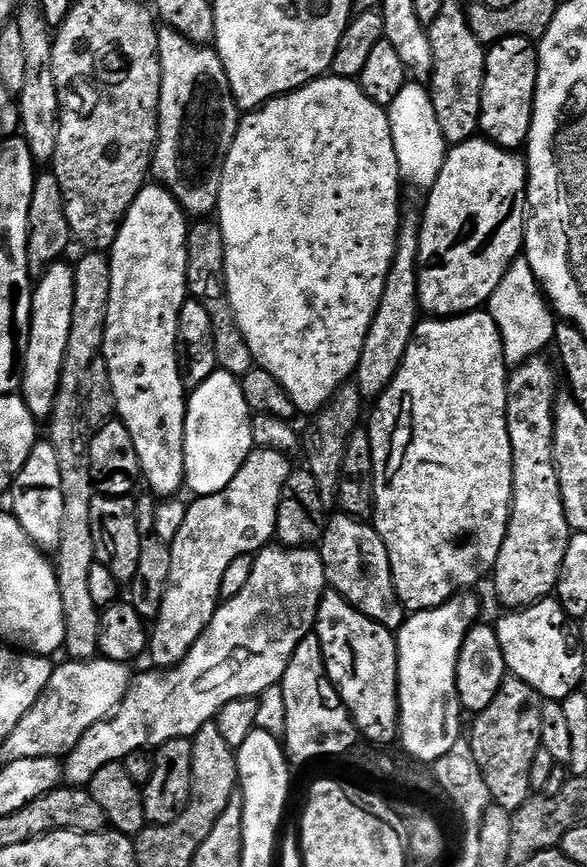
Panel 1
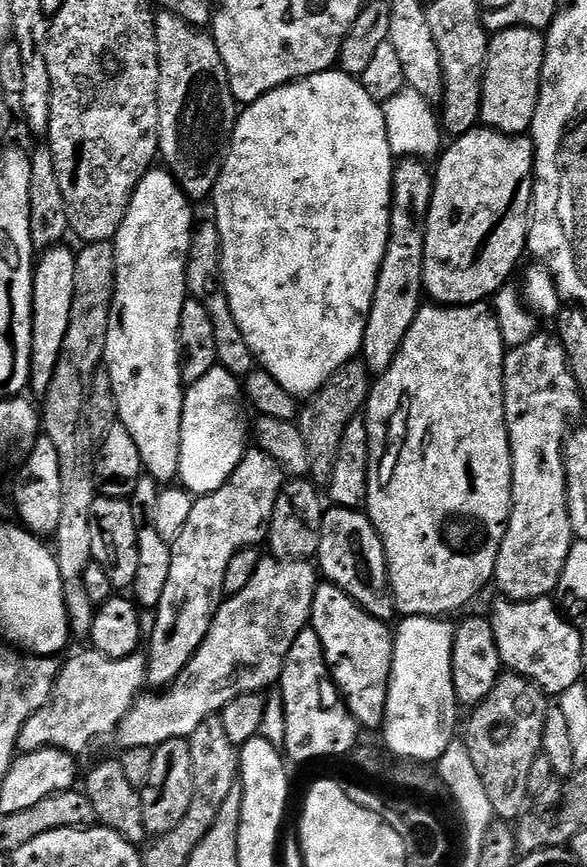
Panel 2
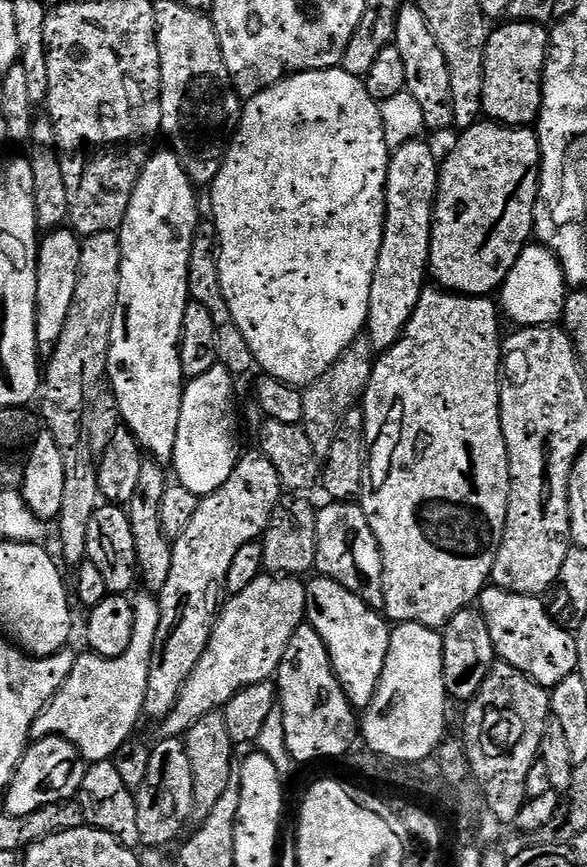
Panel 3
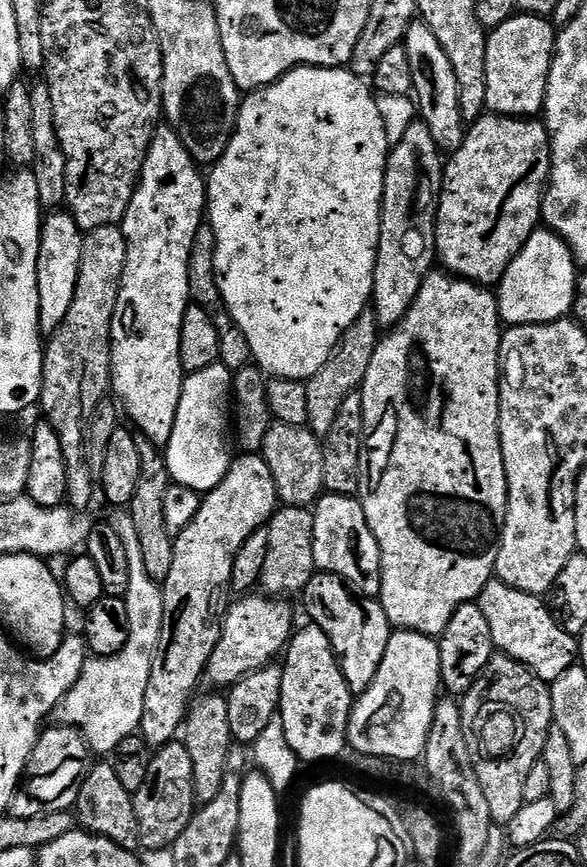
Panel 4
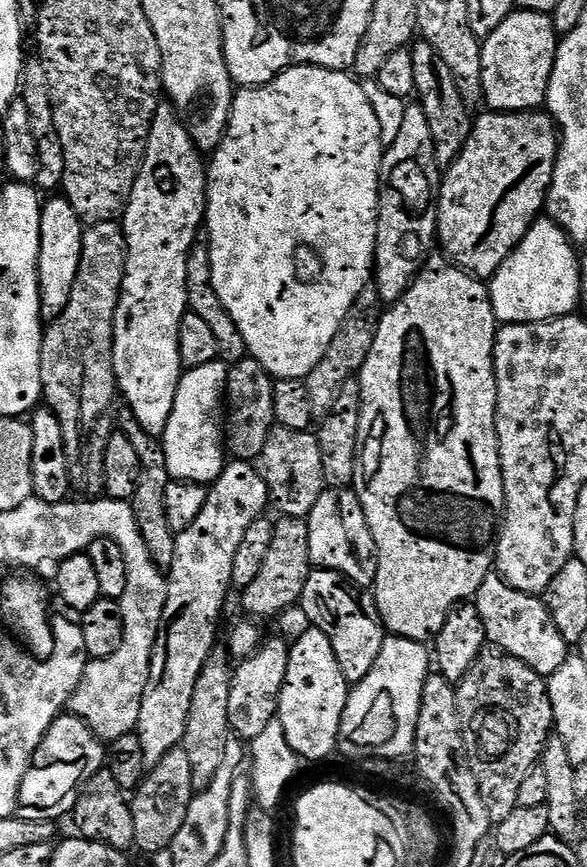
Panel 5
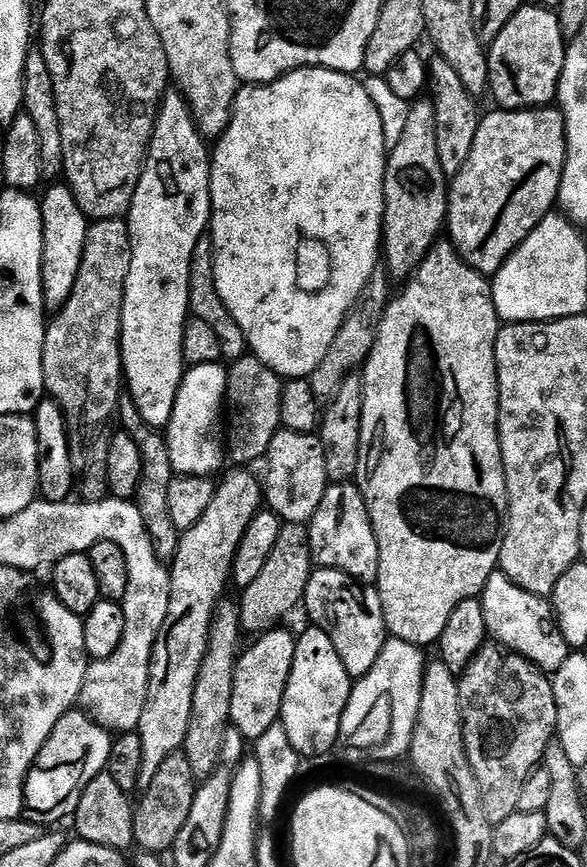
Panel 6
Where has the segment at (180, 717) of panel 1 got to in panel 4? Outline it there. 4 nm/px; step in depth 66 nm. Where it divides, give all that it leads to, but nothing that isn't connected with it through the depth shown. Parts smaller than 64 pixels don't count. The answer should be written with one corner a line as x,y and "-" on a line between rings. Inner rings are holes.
248,594
240,600
232,609
225,611
222,623
219,625
220,637
214,646
214,652
210,654
210,662
204,667
203,683
209,684
212,690
227,690
233,684
237,684
244,676
257,672
260,668
267,668
285,651
286,645
292,639
294,623
292,624
292,608
287,599
269,598
267,595

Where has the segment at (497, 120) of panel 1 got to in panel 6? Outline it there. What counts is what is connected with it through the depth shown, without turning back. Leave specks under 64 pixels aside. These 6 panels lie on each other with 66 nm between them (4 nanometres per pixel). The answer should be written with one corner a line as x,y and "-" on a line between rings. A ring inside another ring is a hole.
525,3
502,26
502,34
494,38
487,49
487,91
504,110
539,108
557,99
564,65
566,41
559,26
557,13
551,8
541,8
539,3

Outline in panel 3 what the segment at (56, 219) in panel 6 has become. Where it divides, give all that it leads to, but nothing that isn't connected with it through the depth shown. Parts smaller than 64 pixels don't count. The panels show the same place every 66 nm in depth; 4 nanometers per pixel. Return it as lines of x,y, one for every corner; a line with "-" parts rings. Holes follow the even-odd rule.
65,226
47,233
36,249
36,346
41,357
52,355
58,338
62,338
62,330
66,327
70,302
74,302
74,286
78,286
81,243
81,237
71,227

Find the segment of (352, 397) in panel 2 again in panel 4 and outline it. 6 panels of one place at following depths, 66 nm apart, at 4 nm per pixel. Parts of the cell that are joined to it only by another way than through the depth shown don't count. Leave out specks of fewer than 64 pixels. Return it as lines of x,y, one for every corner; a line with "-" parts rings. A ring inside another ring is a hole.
370,308
364,310
354,322
353,326
339,340
338,346
331,352
330,358
318,374
314,375
308,381
305,381
306,388
306,427
317,438
323,439
328,436
331,426
334,424
334,418
337,417
338,410
341,409
342,402
357,391
363,384
366,376
366,370
369,369
370,360
374,356
374,350
379,344
380,327
376,323
376,316

